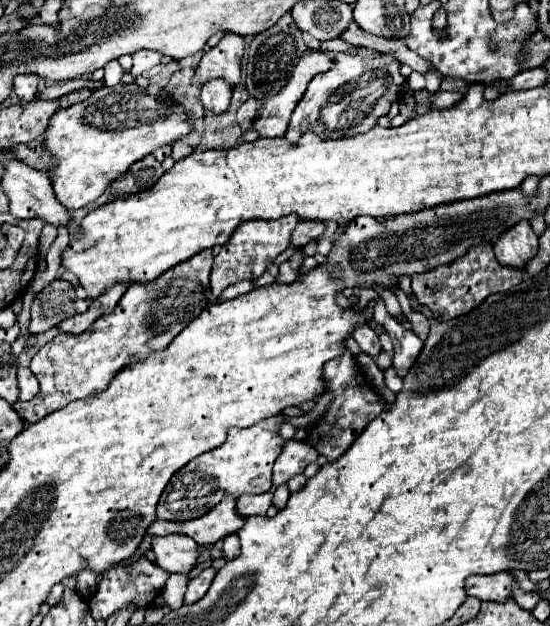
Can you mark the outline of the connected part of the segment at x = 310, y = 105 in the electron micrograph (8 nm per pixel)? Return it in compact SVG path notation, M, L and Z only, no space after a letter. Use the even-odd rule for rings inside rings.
M358 49L352 53L336 53L332 61L334 67L316 75L296 105L284 135L288 141L300 139L306 131L336 139L366 133L388 113L390 105L400 99L400 85L406 77L402 77L400 63L394 57L382 53L378 53L378 57L366 57L366 49Z

